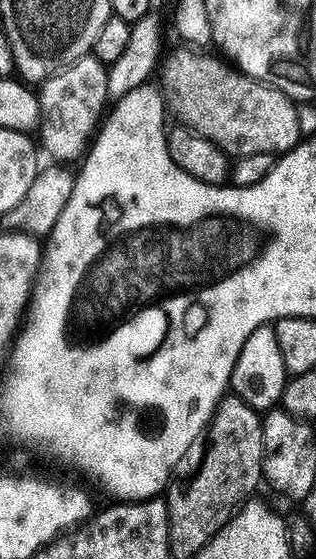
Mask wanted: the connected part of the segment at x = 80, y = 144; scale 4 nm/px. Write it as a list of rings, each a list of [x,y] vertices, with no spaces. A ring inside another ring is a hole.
[[[85,57],[70,69],[57,73],[40,87],[42,98],[42,123],[40,126],[41,148],[54,161],[78,161],[85,158],[111,102],[109,95],[109,73],[97,57]],[[103,112],[103,115],[102,115]]]

